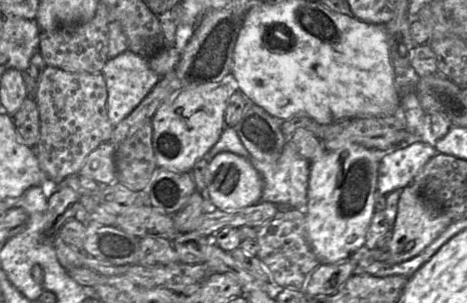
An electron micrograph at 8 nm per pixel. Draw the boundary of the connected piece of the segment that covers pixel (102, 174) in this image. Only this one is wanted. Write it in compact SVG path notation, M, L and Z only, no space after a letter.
M109 141L102 143L87 156L77 174L91 178L99 184L111 184L115 182L115 153L116 145Z

